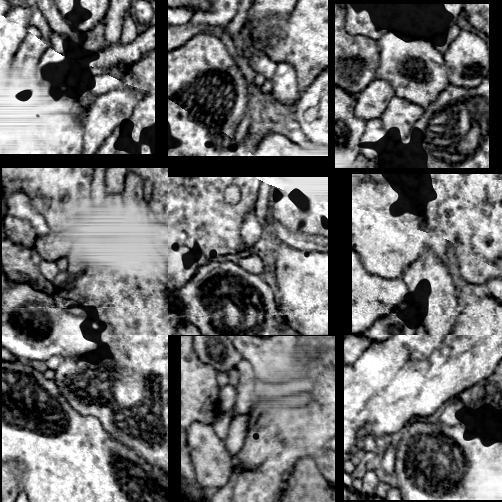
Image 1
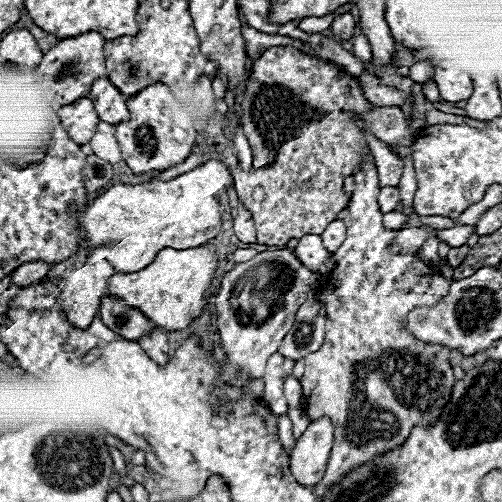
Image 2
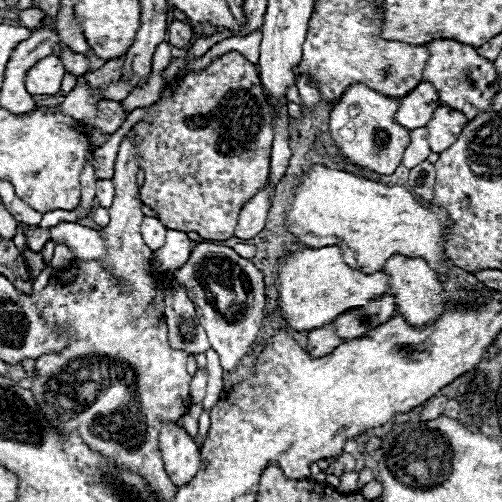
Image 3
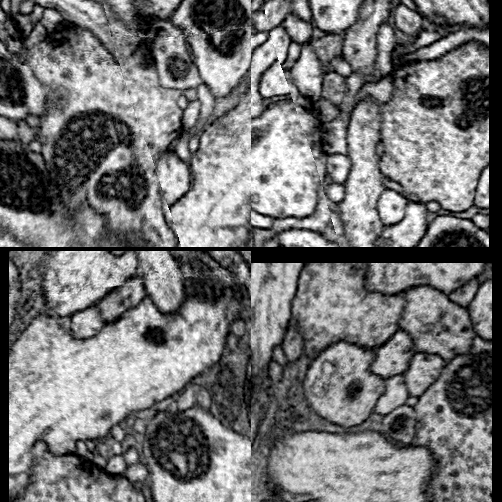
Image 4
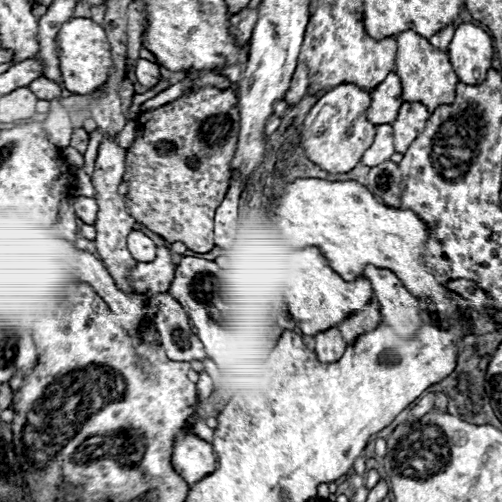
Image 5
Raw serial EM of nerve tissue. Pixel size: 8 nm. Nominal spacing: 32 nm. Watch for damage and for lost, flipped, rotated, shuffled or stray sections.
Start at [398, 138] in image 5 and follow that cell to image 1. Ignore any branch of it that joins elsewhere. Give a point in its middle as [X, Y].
[401, 114]

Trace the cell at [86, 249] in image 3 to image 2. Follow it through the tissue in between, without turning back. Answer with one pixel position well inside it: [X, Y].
[408, 240]

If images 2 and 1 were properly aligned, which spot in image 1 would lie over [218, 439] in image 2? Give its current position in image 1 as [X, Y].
[303, 426]

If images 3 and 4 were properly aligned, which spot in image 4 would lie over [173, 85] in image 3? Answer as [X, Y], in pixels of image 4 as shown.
[402, 66]

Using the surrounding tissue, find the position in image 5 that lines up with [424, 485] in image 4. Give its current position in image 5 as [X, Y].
[413, 251]

